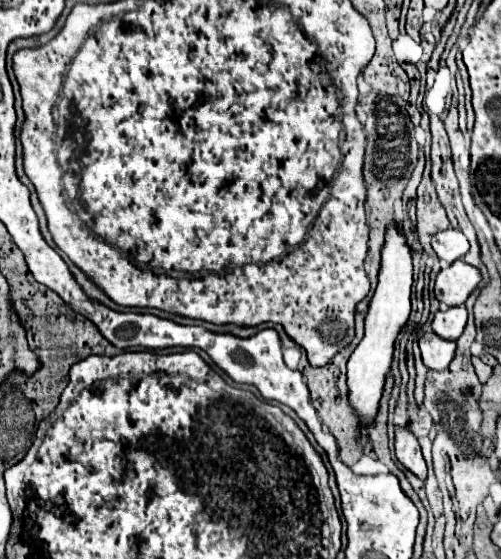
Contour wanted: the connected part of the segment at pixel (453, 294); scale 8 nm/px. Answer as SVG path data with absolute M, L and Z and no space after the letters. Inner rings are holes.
M460 260L440 270L434 294L446 306L462 306L468 300L468 296L480 286L480 280L480 270Z

